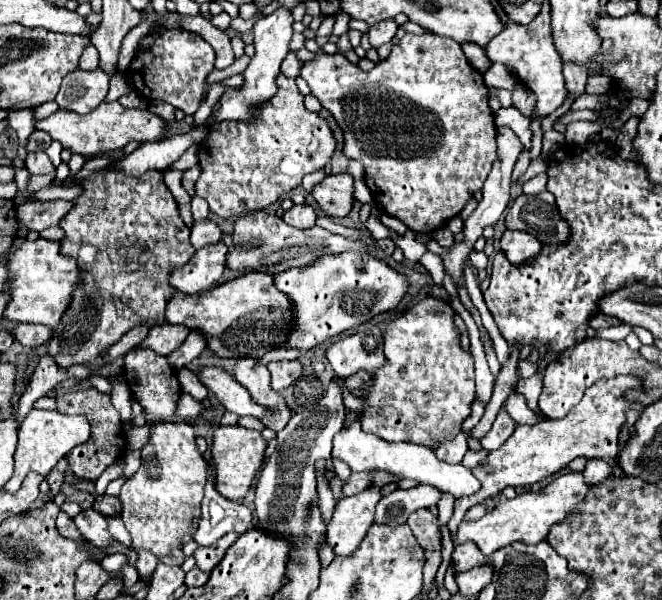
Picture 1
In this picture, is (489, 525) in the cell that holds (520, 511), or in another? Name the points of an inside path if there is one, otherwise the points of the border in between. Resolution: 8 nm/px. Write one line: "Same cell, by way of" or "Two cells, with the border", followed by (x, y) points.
Same cell, by way of (503, 517)

